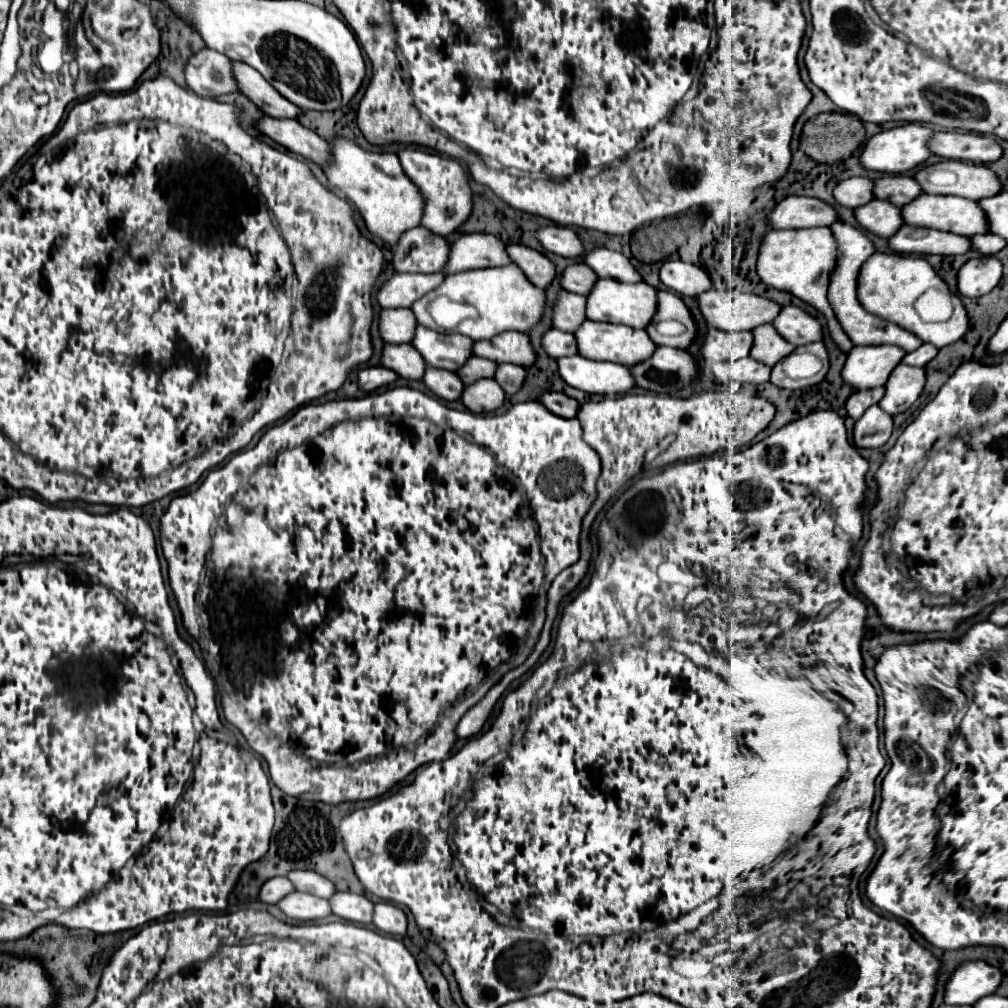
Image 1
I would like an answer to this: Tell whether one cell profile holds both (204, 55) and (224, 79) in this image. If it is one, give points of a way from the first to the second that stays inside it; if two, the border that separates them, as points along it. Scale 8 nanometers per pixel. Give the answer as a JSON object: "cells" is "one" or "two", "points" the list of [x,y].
{"cells":"one","points":[[221,67]]}

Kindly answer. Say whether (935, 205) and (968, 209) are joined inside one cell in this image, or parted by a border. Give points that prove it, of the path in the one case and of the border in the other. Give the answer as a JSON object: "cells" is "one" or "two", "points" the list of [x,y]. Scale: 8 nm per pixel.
{"cells":"one","points":[[952,205]]}

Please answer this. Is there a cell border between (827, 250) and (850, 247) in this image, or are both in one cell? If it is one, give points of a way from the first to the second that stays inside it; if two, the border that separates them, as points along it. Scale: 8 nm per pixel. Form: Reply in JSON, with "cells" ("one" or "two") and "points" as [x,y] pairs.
{"cells":"two","points":[[830,227],[831,232],[836,236],[838,247],[840,248],[840,260],[837,262],[835,270],[833,270],[828,289],[828,299],[832,305]]}

